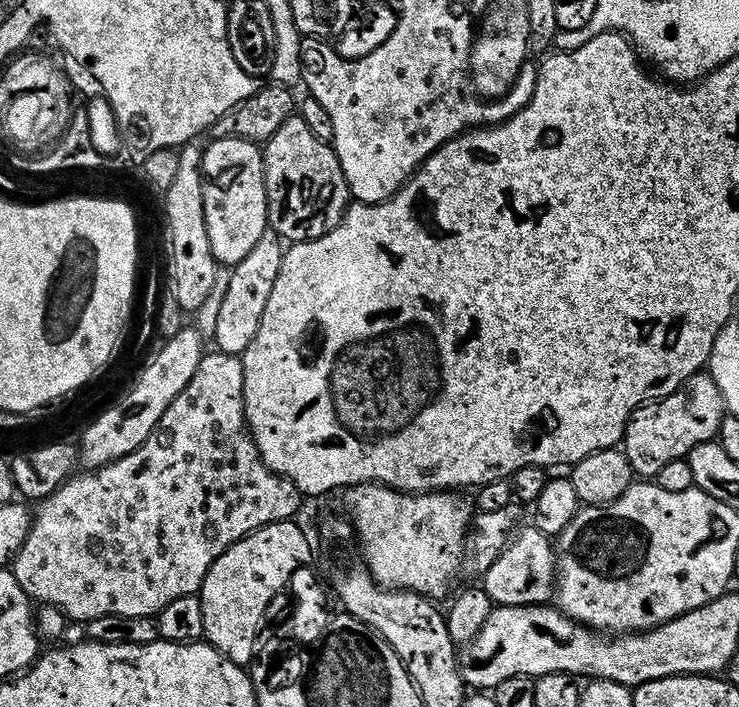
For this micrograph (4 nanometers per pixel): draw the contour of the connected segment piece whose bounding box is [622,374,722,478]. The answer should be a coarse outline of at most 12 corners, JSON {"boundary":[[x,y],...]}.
{"boundary":[[687,391],[638,409],[623,454],[637,477],[715,441],[720,391]]}

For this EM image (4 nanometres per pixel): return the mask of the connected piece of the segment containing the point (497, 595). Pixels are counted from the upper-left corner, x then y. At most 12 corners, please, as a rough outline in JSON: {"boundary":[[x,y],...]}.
{"boundary":[[539,527],[521,529],[485,573],[495,605],[540,606],[558,560]]}

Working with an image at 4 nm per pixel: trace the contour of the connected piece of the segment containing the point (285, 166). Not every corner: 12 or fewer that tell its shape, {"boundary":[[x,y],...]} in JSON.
{"boundary":[[292,115],[263,149],[268,223],[330,234],[350,193],[331,143]]}

